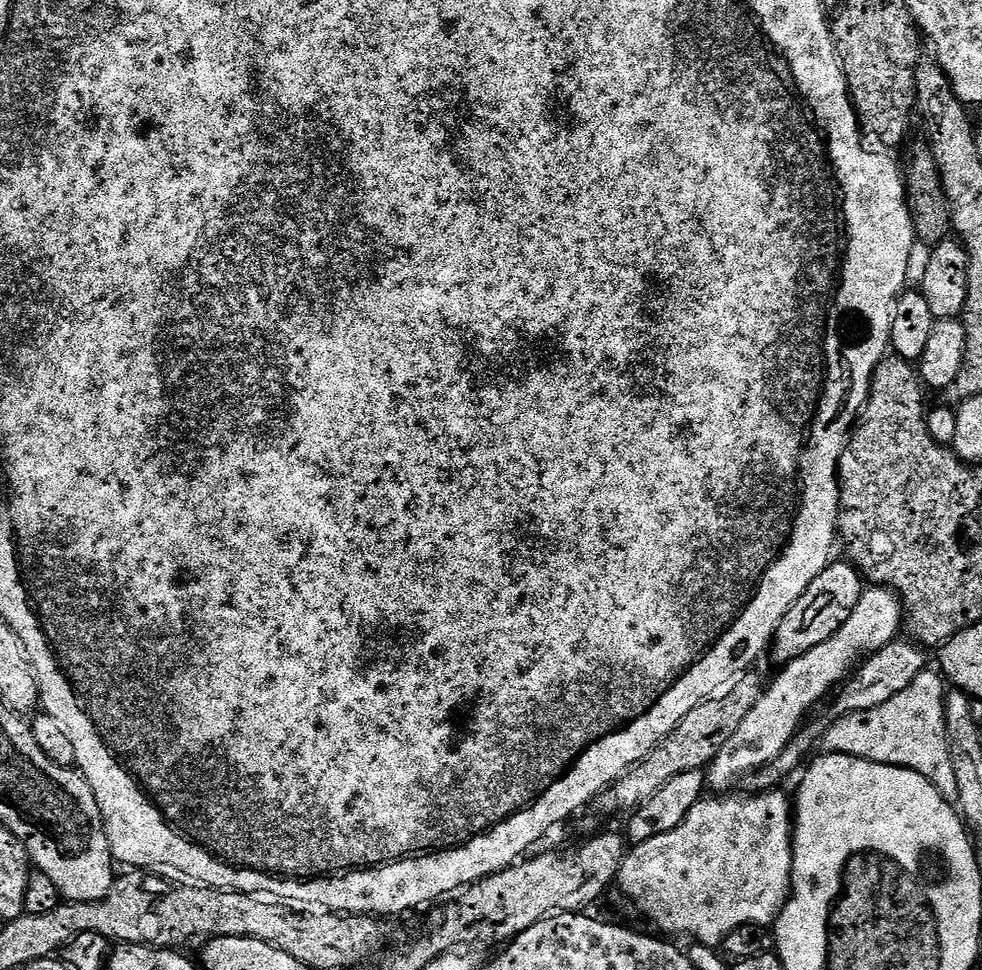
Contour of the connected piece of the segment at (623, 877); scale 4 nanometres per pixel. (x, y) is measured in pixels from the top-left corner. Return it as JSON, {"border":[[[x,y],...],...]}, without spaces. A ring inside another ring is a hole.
{"border":[[[773,790],[771,792],[757,792],[755,794],[739,794],[740,796],[728,796],[725,800],[711,800],[705,798],[686,814],[682,826],[670,830],[670,834],[658,834],[658,838],[650,838],[646,842],[635,845],[625,855],[620,863],[620,875],[618,877],[618,889],[653,924],[661,933],[673,932],[676,936],[689,936],[692,940],[697,940],[700,944],[712,948],[723,945],[724,940],[738,926],[747,924],[763,924],[765,926],[775,925],[780,911],[788,902],[788,894],[792,890],[792,838],[794,835],[794,804],[784,793],[784,790]]]}

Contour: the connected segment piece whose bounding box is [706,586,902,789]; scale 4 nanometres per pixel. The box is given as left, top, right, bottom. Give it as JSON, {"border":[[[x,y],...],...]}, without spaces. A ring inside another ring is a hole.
{"border":[[[868,586],[860,596],[858,606],[854,606],[854,614],[842,622],[842,626],[826,642],[814,646],[814,650],[806,650],[798,658],[783,665],[779,669],[773,684],[764,689],[764,696],[750,714],[746,714],[746,722],[738,726],[734,738],[718,750],[711,764],[706,769],[706,784],[709,789],[728,788],[732,783],[743,781],[751,772],[771,764],[786,750],[788,743],[796,737],[805,723],[808,711],[837,686],[849,679],[850,673],[857,667],[858,659],[882,650],[882,646],[897,639],[902,632],[902,605],[899,596],[890,588]]]}

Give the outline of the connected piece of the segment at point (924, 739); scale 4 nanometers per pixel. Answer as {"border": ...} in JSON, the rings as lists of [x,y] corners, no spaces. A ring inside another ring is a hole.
{"border":[[[926,670],[883,706],[862,710],[849,716],[833,719],[824,729],[822,748],[825,753],[837,752],[843,756],[857,756],[873,760],[875,764],[889,762],[898,768],[909,768],[922,774],[949,802],[958,801],[958,781],[954,762],[950,758],[950,742],[946,732],[944,697],[946,680],[939,671]]]}

